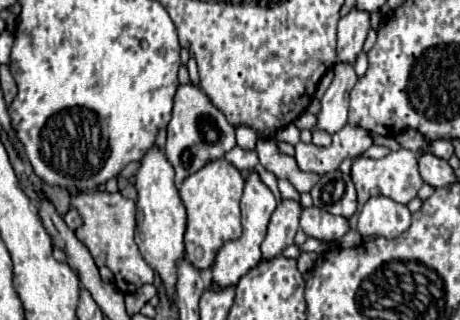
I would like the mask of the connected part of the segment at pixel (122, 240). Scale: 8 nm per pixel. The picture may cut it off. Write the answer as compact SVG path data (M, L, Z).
M70 191L70 195L72 195L72 207L78 209L82 217L82 225L76 229L76 237L88 247L98 267L108 267L114 273L114 285L122 293L134 293L138 287L152 283L154 271L142 259L134 243L136 203L132 199L122 197L120 193L106 193L106 191L94 191L94 193Z

